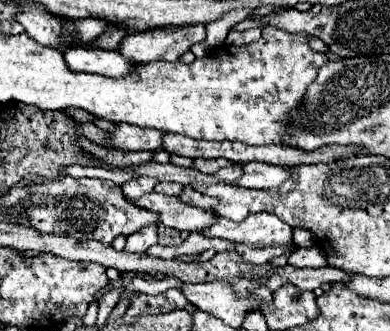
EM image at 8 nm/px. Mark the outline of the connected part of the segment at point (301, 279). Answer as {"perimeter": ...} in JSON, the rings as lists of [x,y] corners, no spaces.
{"perimeter":[[[292,265],[280,267],[272,273],[272,277],[266,281],[266,287],[270,291],[276,291],[284,283],[292,283],[298,289],[308,289],[314,291],[316,287],[322,287],[326,283],[342,283],[350,277],[346,271],[336,269],[336,267],[322,267],[322,269],[298,269]]]}

